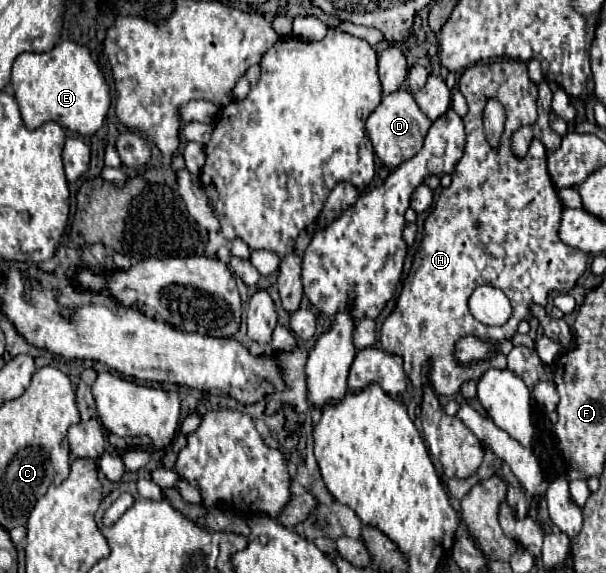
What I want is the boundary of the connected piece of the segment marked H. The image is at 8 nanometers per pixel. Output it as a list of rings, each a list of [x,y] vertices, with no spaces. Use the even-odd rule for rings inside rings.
[[[496,61],[496,63],[476,63],[468,67],[460,81],[458,81],[460,93],[468,101],[468,115],[464,117],[466,127],[466,147],[462,159],[456,163],[452,171],[452,185],[448,189],[442,189],[434,211],[428,215],[424,223],[424,235],[422,241],[414,253],[412,267],[404,279],[400,297],[396,301],[396,309],[386,317],[382,329],[380,329],[380,345],[384,351],[392,355],[400,355],[404,359],[404,373],[412,381],[414,387],[422,387],[424,383],[430,383],[432,389],[438,395],[454,395],[460,391],[460,387],[466,381],[478,381],[488,369],[505,369],[507,367],[506,356],[494,357],[492,361],[460,367],[454,361],[454,343],[464,335],[476,335],[482,339],[494,339],[504,341],[510,339],[520,321],[530,321],[532,311],[530,305],[542,305],[548,303],[548,293],[556,287],[566,287],[570,291],[576,283],[576,279],[586,271],[588,255],[584,251],[578,251],[574,247],[564,245],[558,239],[558,219],[562,213],[562,203],[558,199],[554,183],[550,183],[550,175],[546,171],[546,149],[538,139],[532,139],[532,145],[528,149],[528,155],[524,159],[516,159],[510,153],[510,139],[512,133],[528,123],[536,121],[536,85],[528,79],[528,69],[524,61]],[[486,99],[498,99],[506,109],[506,125],[498,147],[490,147],[490,143],[484,137],[482,131],[482,109]],[[488,243],[500,245],[506,253],[502,259],[496,259],[492,255],[484,253],[484,247]],[[480,285],[492,285],[500,287],[512,305],[512,317],[502,327],[488,327],[478,323],[470,311],[468,311],[468,299],[472,291]]]

